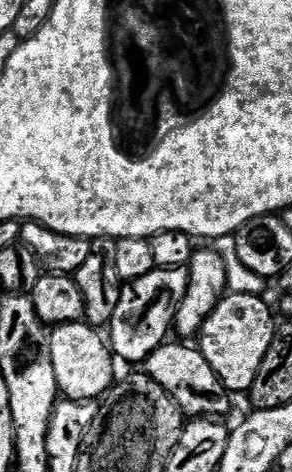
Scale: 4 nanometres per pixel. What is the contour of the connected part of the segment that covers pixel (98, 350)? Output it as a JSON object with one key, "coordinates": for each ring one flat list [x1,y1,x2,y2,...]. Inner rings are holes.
{"coordinates":[[86,322,57,324,50,329,51,345,49,354,53,358,53,374,57,374,60,393,69,400,98,401,110,393,116,383,115,364,111,345,98,327]]}

